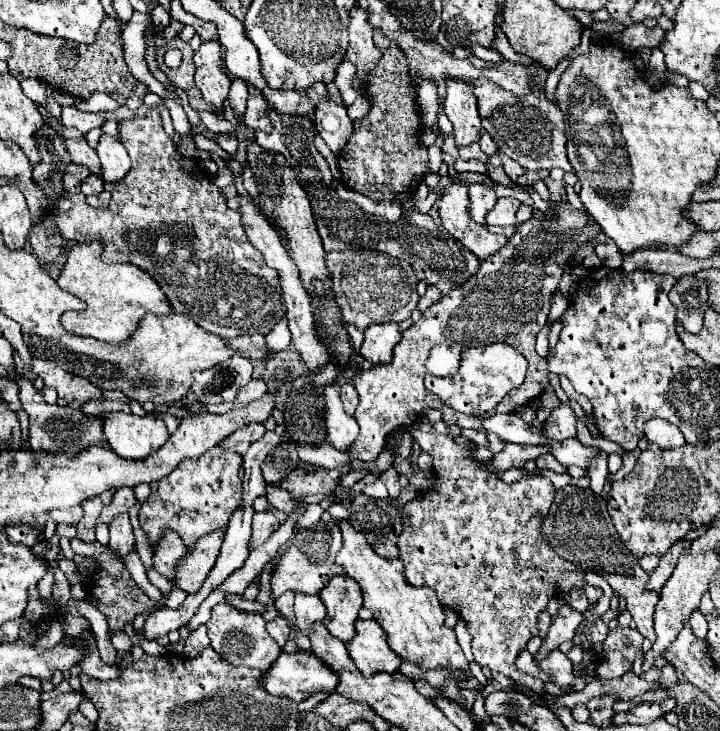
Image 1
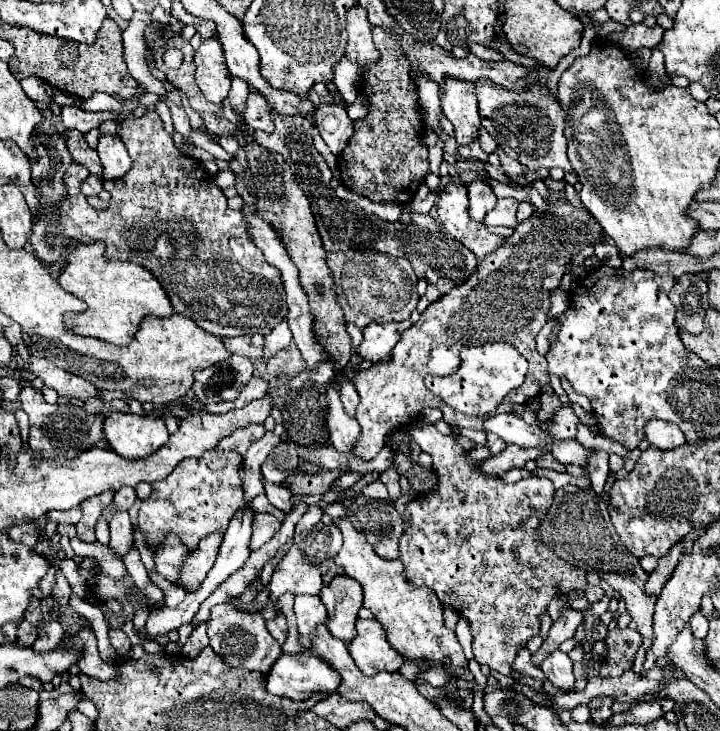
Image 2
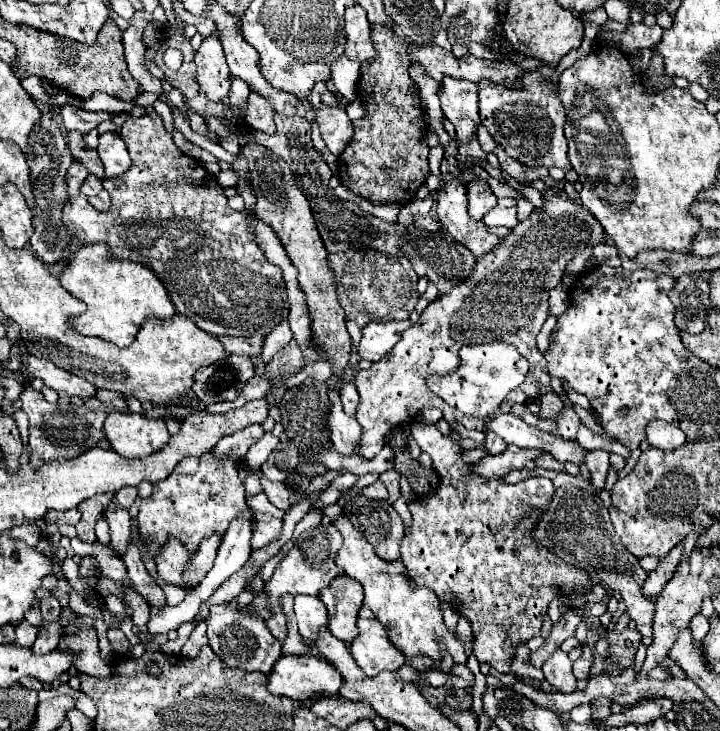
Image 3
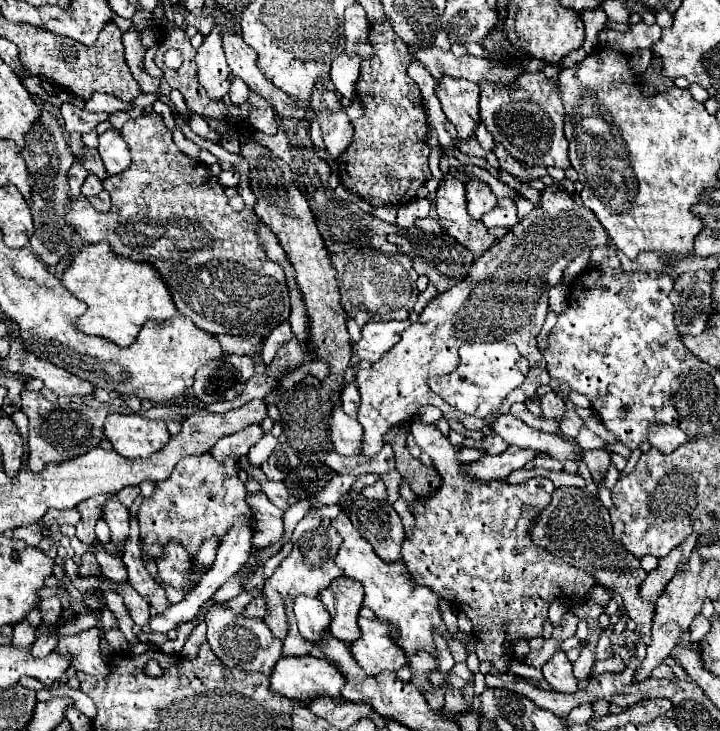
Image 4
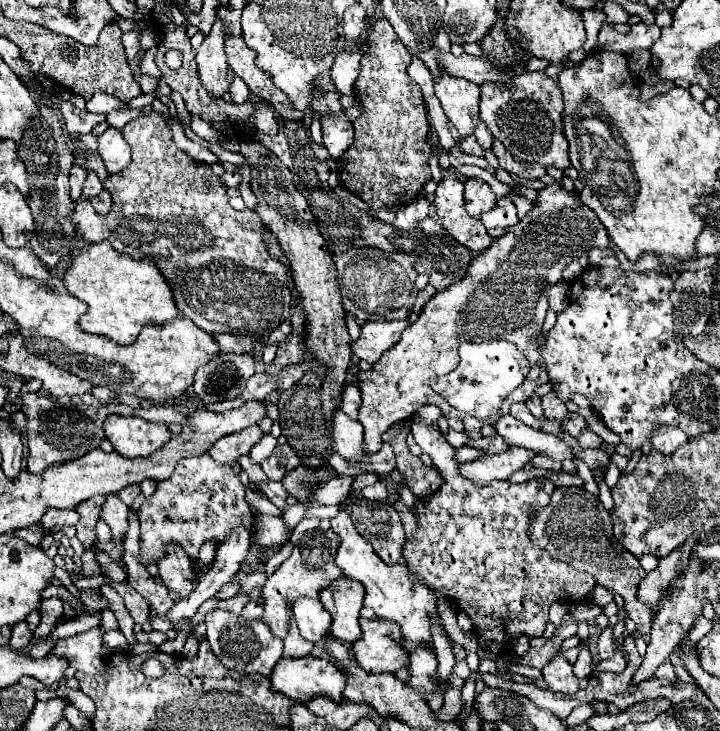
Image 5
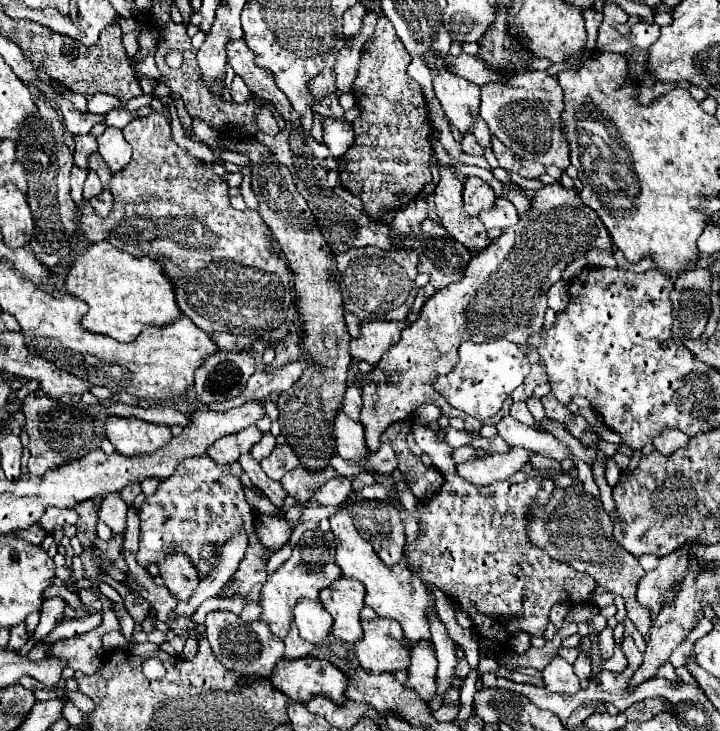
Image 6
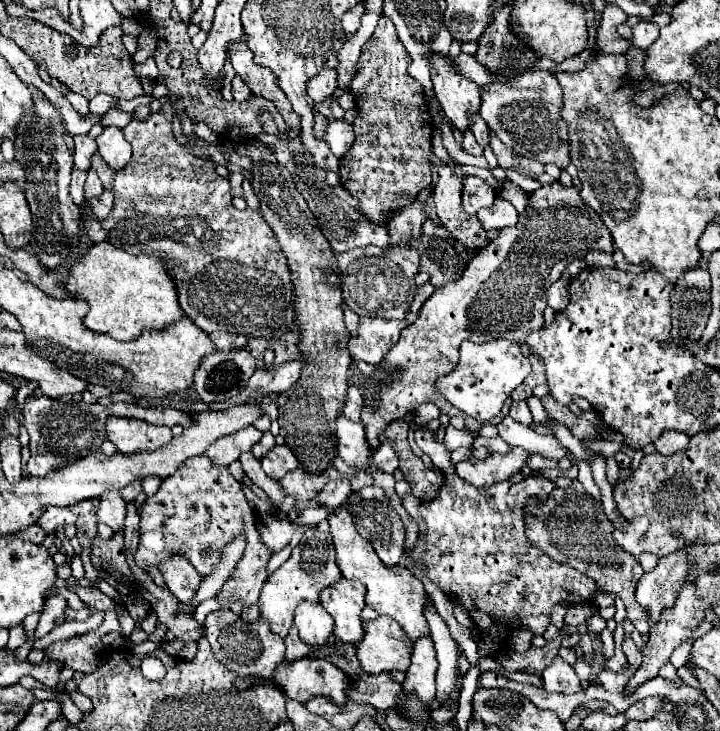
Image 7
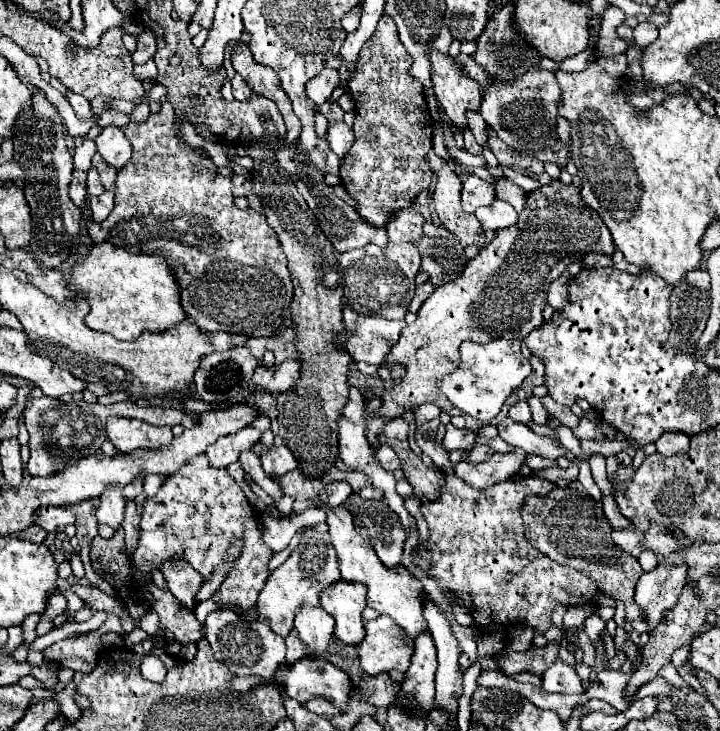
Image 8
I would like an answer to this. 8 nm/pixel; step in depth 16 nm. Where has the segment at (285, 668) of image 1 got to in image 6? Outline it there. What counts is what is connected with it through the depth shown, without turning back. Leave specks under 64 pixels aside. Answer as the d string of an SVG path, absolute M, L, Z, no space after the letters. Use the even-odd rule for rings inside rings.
M304 656L304 658L296 658L296 660L280 660L280 664L276 664L276 670L272 672L272 688L282 692L284 696L288 696L294 702L306 704L308 700L312 700L316 694L322 694L326 698L332 698L340 704L340 700L344 700L344 674L342 670L338 670L334 664L330 664L328 660L320 660L314 656Z

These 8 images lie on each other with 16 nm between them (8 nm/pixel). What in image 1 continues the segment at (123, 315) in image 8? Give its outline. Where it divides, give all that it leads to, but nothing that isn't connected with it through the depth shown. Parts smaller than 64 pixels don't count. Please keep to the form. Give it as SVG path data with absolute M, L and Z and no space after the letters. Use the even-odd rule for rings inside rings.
M100 242L76 244L68 252L66 264L56 278L56 284L86 302L86 308L80 312L66 312L62 316L62 326L64 330L78 336L90 336L96 340L122 344L134 334L144 314L170 314L172 308L168 306L160 286L144 270L132 264L104 264L100 260L100 254Z

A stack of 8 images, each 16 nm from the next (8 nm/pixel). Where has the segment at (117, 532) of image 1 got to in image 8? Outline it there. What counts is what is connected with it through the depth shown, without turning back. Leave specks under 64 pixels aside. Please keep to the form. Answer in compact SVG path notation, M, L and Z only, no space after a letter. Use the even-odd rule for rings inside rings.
M108 488L108 492L100 496L100 506L96 510L98 522L112 526L115 531L118 530L124 520L124 506L126 500L122 496L122 488Z

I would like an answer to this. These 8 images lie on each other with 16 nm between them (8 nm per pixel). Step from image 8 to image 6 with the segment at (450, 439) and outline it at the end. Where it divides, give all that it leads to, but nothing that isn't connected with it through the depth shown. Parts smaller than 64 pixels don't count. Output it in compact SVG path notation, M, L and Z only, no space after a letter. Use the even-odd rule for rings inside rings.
M448 428L444 440L448 440L448 444L450 444L452 448L460 448L460 446L468 446L468 444L470 444L470 434L468 434L466 430L458 432L458 430L454 430L454 428Z

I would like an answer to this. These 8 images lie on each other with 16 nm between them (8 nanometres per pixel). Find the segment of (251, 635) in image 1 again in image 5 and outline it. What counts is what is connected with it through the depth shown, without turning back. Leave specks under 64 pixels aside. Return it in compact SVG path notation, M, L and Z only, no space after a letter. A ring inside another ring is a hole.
M214 608L206 614L206 626L208 626L208 642L212 652L220 662L224 662L228 668L252 674L260 672L264 676L270 676L276 662L282 658L282 640L278 640L270 628L258 618L258 620L244 620L242 616L236 616L230 610Z

